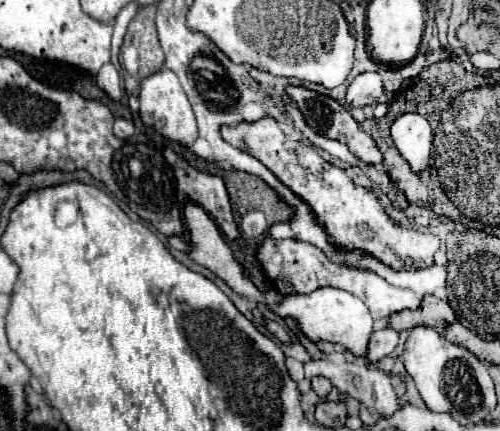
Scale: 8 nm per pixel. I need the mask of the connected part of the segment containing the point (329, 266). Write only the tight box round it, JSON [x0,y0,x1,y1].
[256,238,422,320]

